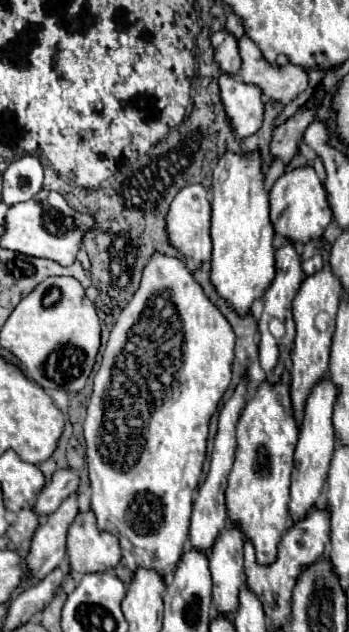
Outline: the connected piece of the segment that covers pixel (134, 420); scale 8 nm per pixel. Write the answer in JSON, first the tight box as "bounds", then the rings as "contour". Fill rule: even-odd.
{"bounds":[85,251,235,577],"contour":[[[155,251],[145,265],[141,285],[135,291],[133,299],[129,305],[119,313],[107,347],[103,351],[103,359],[99,365],[99,371],[95,373],[95,387],[93,395],[87,407],[87,417],[85,417],[85,445],[87,445],[87,469],[89,469],[89,481],[93,481],[93,495],[91,495],[91,509],[97,519],[97,529],[99,531],[109,531],[113,533],[123,549],[135,551],[137,565],[141,567],[151,567],[159,571],[161,575],[169,577],[173,571],[175,563],[179,561],[187,533],[189,533],[189,517],[191,517],[191,505],[193,505],[193,491],[199,485],[201,479],[201,469],[205,461],[205,451],[207,451],[207,435],[209,435],[209,421],[211,415],[217,411],[219,401],[223,399],[223,393],[227,391],[231,383],[231,363],[233,363],[233,345],[235,345],[235,333],[225,319],[225,315],[219,311],[219,307],[205,295],[205,289],[197,283],[197,279],[191,275],[191,271],[185,267],[183,259],[179,257],[169,257],[159,251]]]}

